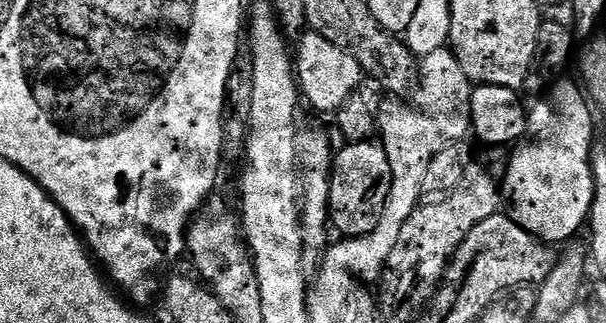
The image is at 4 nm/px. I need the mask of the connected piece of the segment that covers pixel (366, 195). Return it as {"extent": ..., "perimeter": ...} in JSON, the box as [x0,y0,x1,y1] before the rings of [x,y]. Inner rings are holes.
{"extent":[329,139,391,238],"perimeter":[[[380,139],[360,140],[357,144],[346,143],[342,152],[338,151],[331,161],[329,178],[329,217],[332,227],[341,231],[345,238],[366,236],[379,226],[379,218],[387,206],[387,198],[391,190],[391,162],[387,162],[387,150],[381,145]]]}

